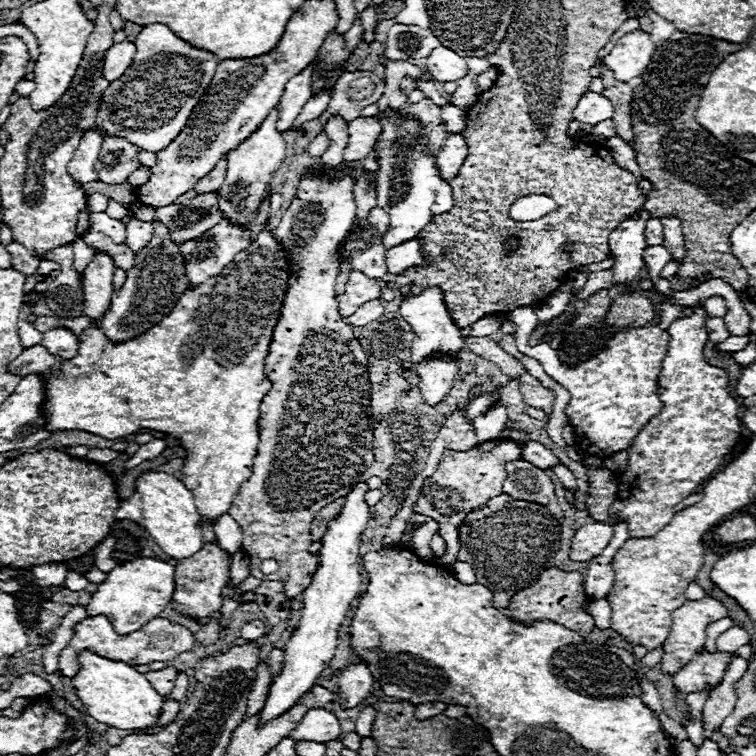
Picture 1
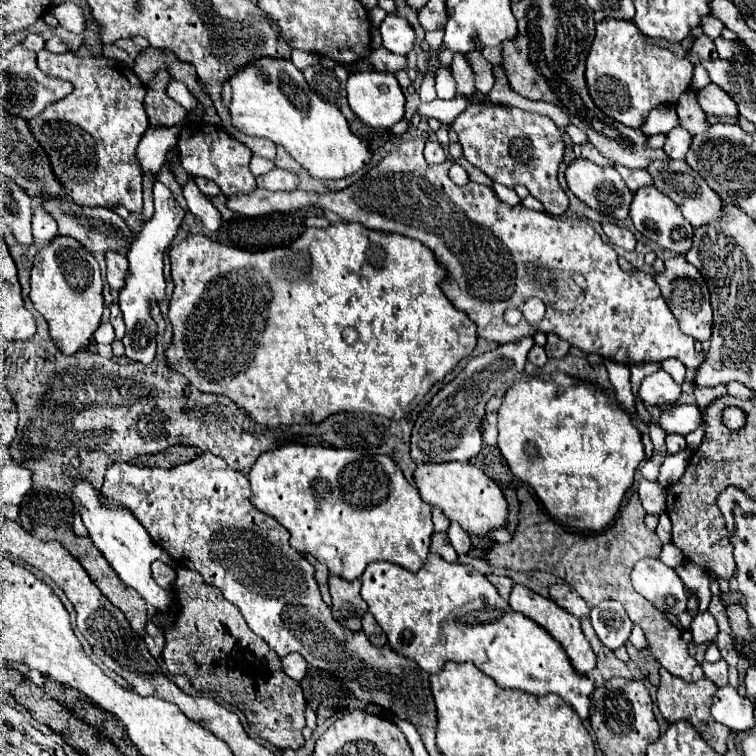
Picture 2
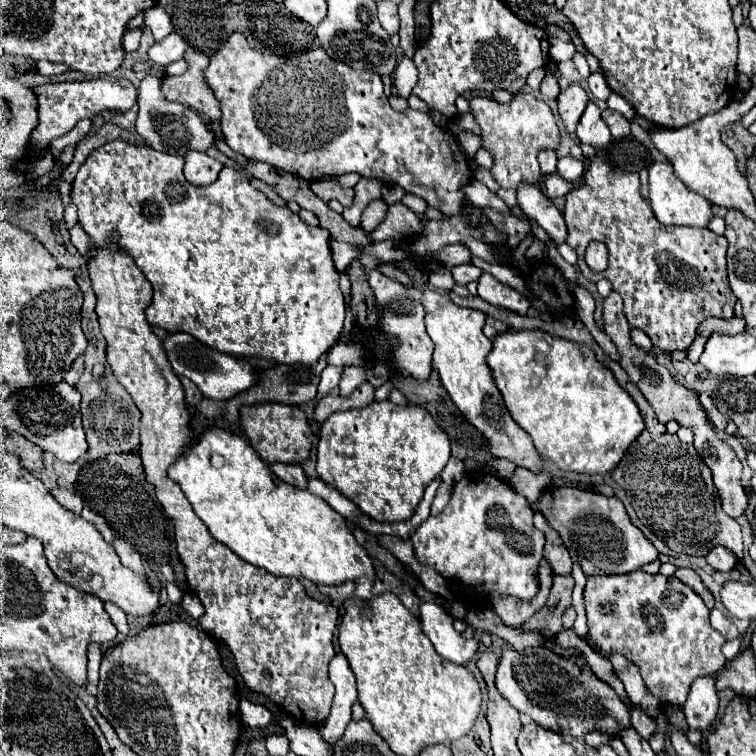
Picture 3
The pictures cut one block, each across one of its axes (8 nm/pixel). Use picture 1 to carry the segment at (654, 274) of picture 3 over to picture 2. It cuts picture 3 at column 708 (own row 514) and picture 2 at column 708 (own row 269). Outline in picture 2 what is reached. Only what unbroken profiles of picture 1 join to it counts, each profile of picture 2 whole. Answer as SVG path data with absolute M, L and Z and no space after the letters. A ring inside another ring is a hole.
M676 256L672 260L666 260L666 270L664 274L656 276L656 282L662 290L664 300L668 302L672 314L676 316L680 330L688 336L692 336L698 342L710 340L710 328L712 328L712 308L710 308L710 294L706 288L706 282L702 274L684 258Z

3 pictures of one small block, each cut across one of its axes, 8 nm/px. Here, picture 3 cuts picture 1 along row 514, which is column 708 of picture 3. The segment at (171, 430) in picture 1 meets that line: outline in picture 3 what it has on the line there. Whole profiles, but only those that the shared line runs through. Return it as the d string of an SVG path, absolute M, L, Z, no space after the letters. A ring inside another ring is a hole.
M654 162L650 168L648 168L648 180L650 180L650 206L654 210L654 216L658 218L660 224L664 226L706 226L712 218L712 204L692 192L688 186L684 186L676 176L674 176L674 170L672 170L672 164L670 162Z

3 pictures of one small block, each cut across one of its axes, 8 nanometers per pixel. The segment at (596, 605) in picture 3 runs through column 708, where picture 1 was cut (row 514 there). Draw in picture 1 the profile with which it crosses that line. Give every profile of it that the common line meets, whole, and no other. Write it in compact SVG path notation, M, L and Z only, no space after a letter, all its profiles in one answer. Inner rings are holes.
M704 302L690 308L694 310L690 316L674 320L668 328L668 358L664 358L664 370L658 380L658 396L664 402L664 412L652 418L638 434L634 446L628 448L628 468L618 476L620 494L612 504L610 516L620 514L628 520L630 538L660 532L676 514L672 506L720 470L726 454L740 442L742 424L738 418L738 402L728 394L728 374L704 358L704 346L708 342Z

